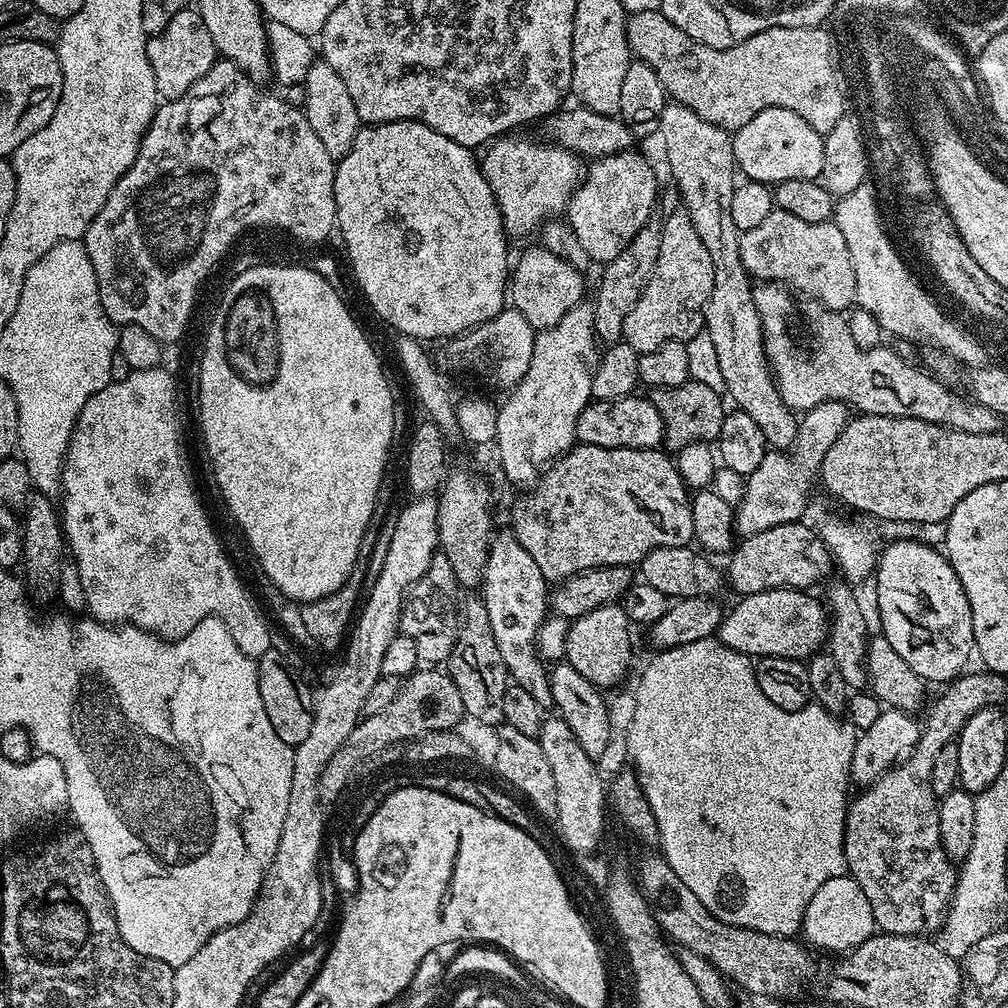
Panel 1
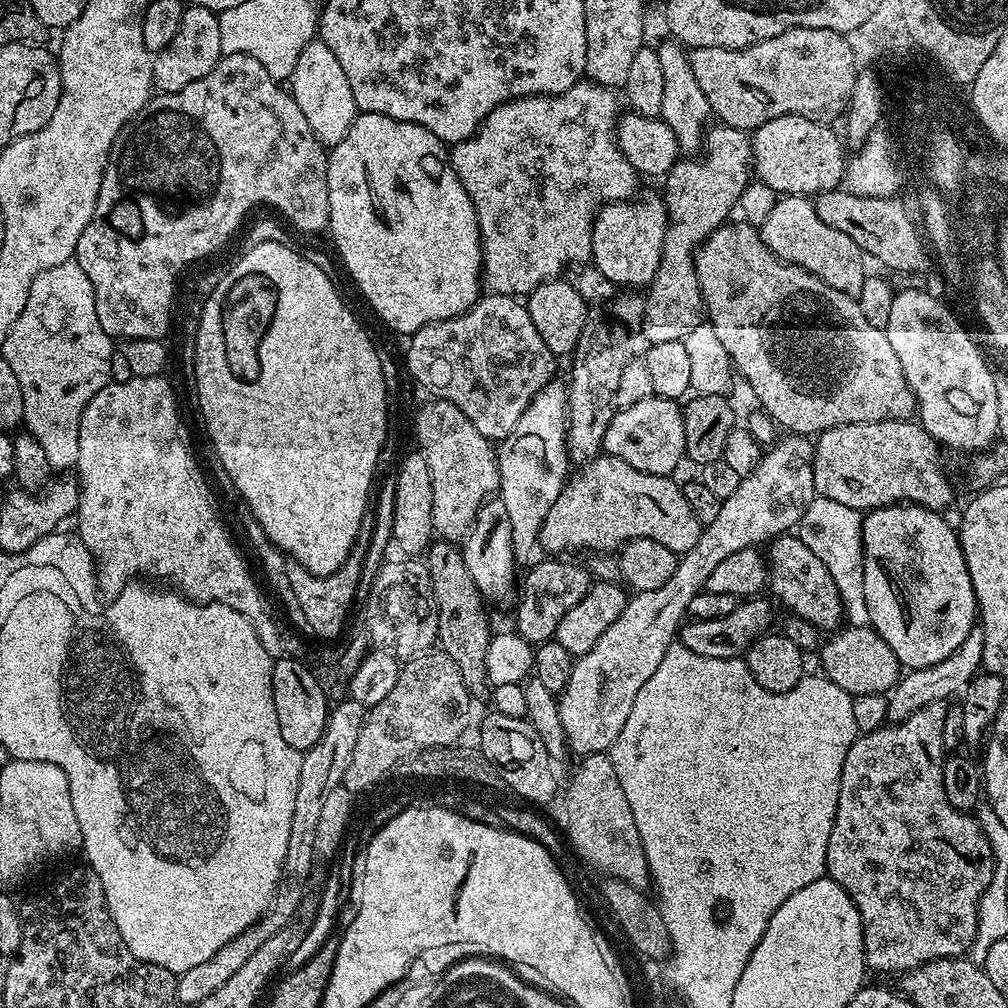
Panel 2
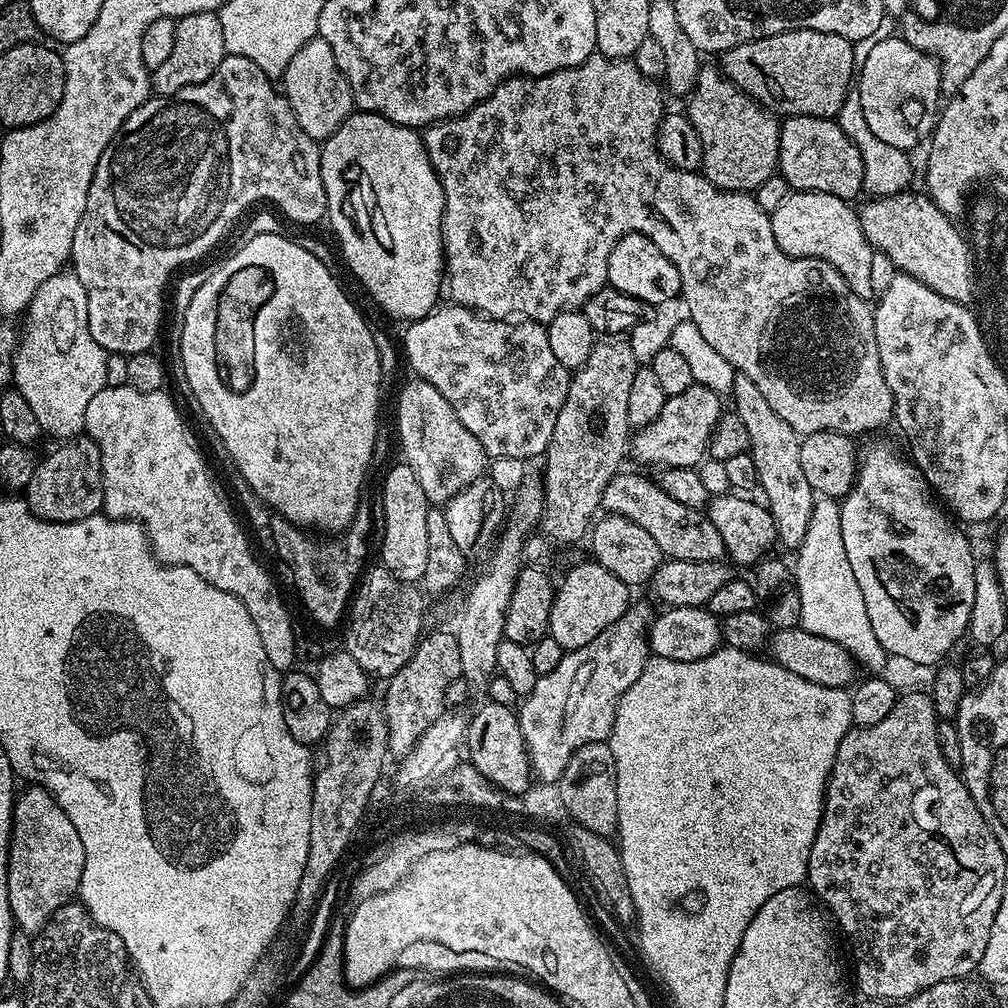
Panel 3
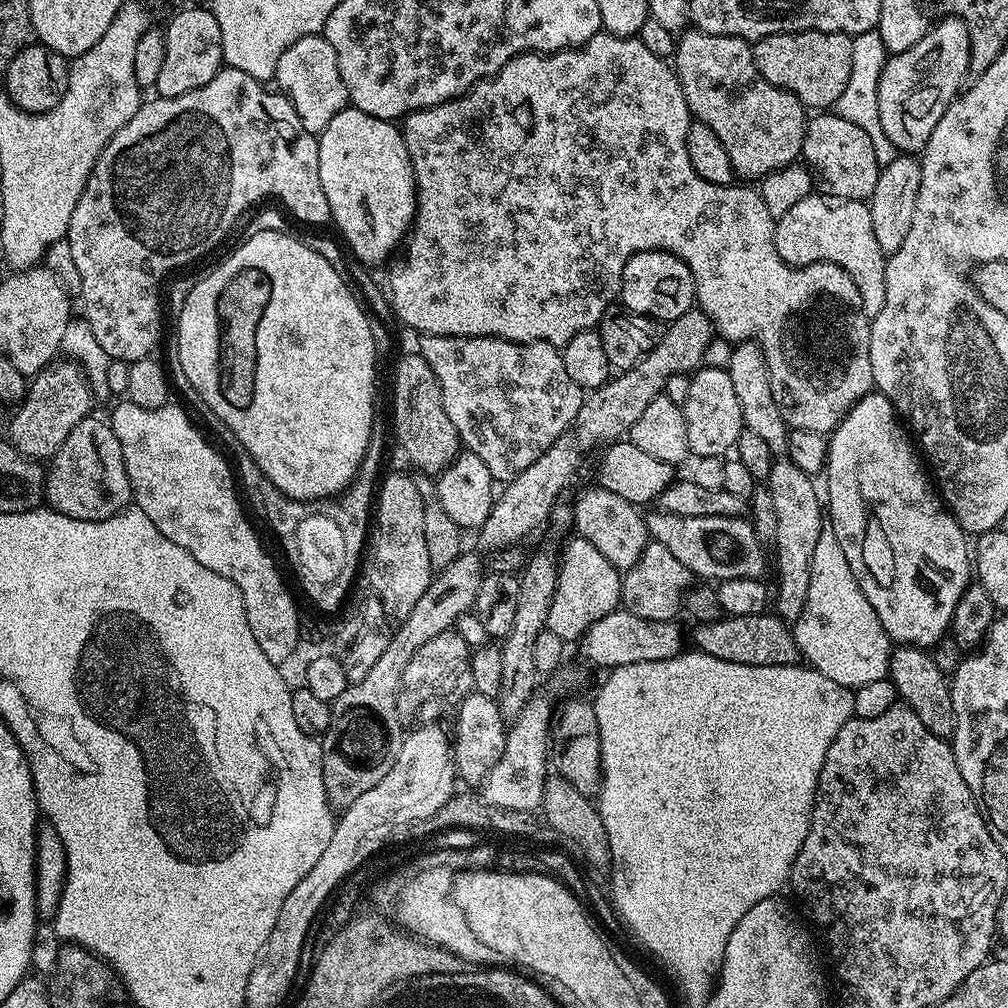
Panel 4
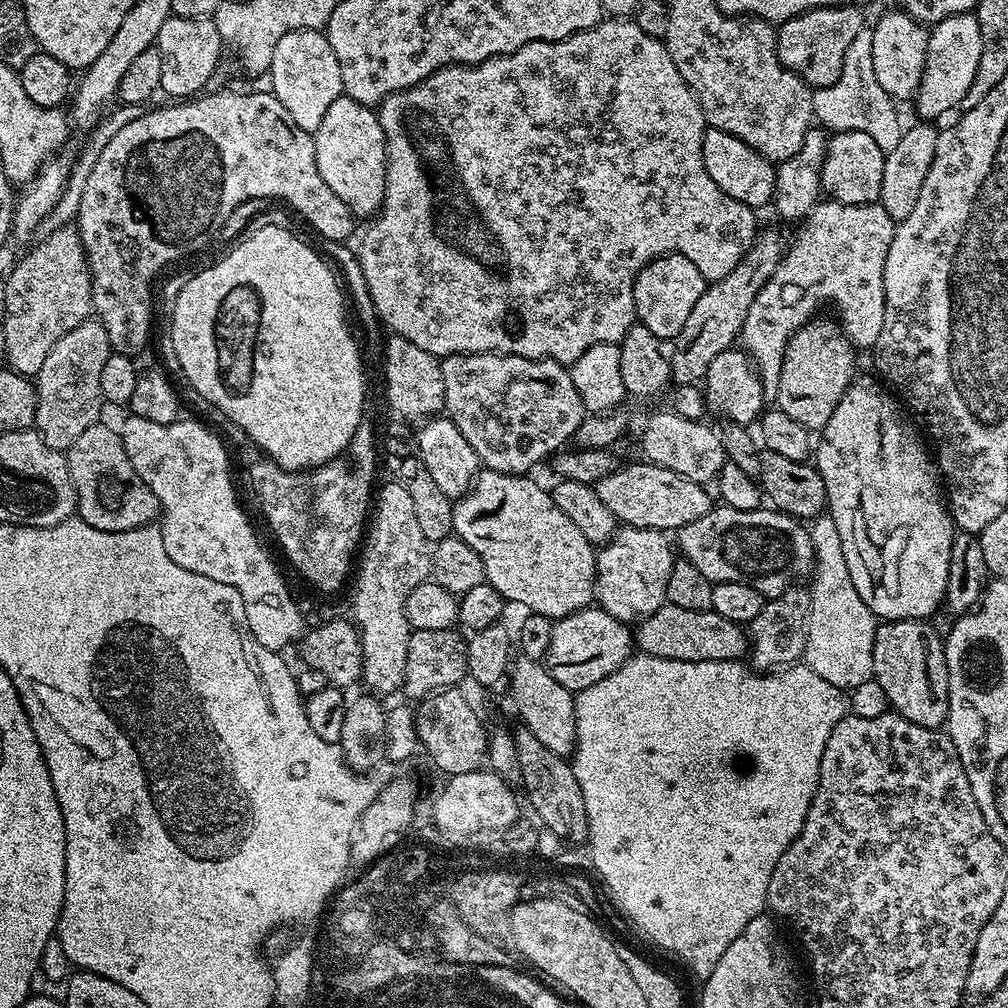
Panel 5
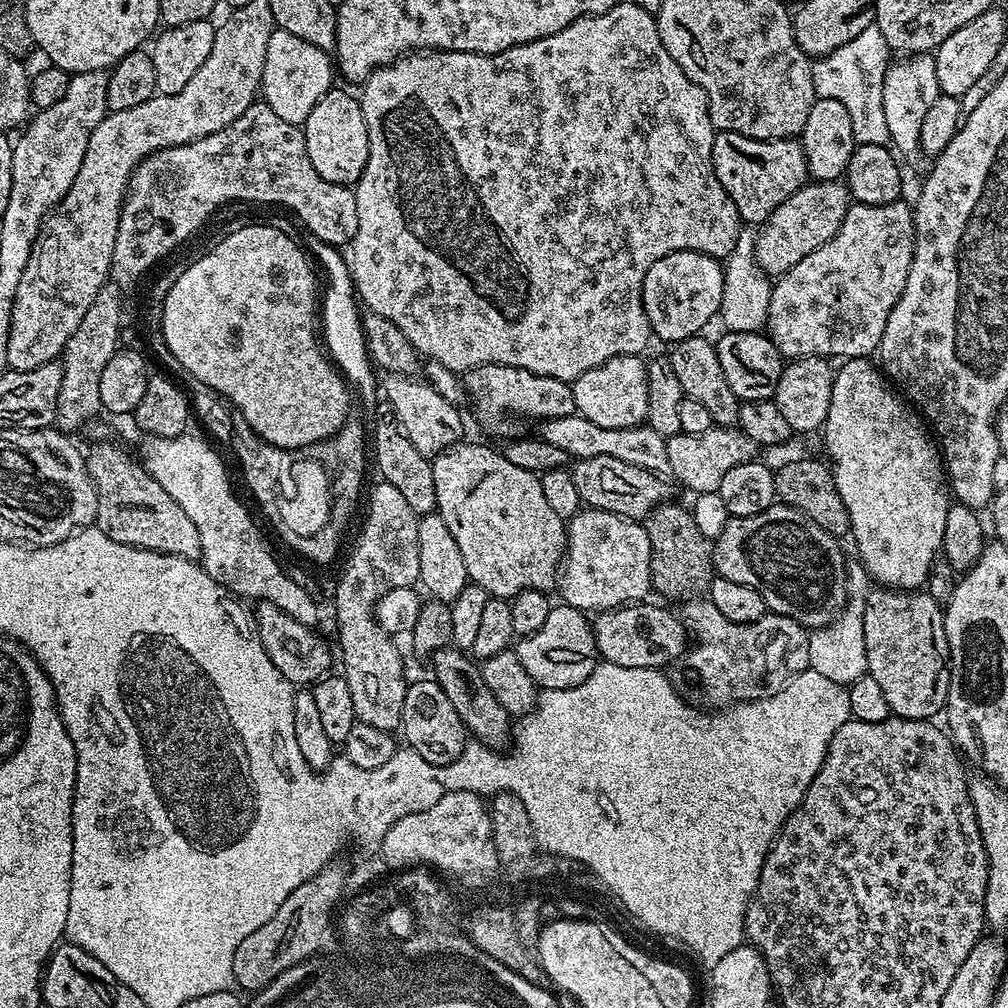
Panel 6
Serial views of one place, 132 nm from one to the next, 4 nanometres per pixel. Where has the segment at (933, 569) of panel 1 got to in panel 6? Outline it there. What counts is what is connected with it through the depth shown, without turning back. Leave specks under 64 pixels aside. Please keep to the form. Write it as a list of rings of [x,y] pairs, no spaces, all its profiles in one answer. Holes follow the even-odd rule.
[[[854,356],[845,359],[841,364],[844,365],[842,365],[841,368],[837,367],[832,377],[830,410],[826,414],[826,422],[822,429],[822,435],[824,435],[824,448],[828,451],[829,457],[827,456],[827,459],[830,461],[832,477],[838,486],[838,494],[842,494],[842,502],[846,502],[846,510],[850,514],[850,536],[851,539],[856,539],[857,553],[855,552],[855,555],[858,557],[860,563],[864,565],[864,571],[868,573],[869,577],[871,577],[877,585],[893,590],[919,589],[926,584],[932,564],[935,563],[941,555],[942,530],[946,530],[946,514],[948,513],[948,505],[950,503],[950,488],[946,483],[942,453],[938,447],[937,441],[930,435],[925,421],[901,399],[897,389],[889,383],[883,371],[881,371],[871,359],[863,356]]]

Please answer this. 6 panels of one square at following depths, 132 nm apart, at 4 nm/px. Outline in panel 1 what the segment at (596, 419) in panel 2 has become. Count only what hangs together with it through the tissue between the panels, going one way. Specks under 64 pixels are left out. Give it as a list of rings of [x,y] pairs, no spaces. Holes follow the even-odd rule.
[[[653,218],[634,234],[630,246],[618,254],[618,258],[607,261],[603,265],[604,273],[600,276],[600,285],[596,288],[596,300],[592,304],[594,310],[594,330],[597,341],[605,345],[617,343],[623,337],[626,314],[634,306],[646,286],[646,282],[652,276],[654,266],[658,262],[658,250],[662,246],[662,234],[664,233],[664,220]]]

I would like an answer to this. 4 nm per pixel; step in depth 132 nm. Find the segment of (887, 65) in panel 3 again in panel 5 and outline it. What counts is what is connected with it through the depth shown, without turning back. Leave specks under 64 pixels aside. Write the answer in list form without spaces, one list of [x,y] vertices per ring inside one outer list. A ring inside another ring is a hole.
[[[963,12],[936,23],[928,38],[920,89],[914,97],[920,115],[917,117],[932,122],[937,119],[935,116],[959,106],[962,98],[966,98],[966,90],[970,90],[970,82],[974,82],[974,74],[978,74],[978,58],[982,58],[982,30],[975,14]]]

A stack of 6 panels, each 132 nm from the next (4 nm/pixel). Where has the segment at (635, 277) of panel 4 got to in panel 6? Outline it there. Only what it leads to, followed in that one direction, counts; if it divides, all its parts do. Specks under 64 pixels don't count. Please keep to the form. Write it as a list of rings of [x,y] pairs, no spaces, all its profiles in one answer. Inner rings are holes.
[[[671,252],[666,258],[658,258],[650,270],[646,270],[642,298],[644,313],[649,319],[651,335],[657,340],[677,342],[691,336],[699,336],[711,320],[719,313],[724,289],[724,265],[717,257],[707,256],[701,252]]]

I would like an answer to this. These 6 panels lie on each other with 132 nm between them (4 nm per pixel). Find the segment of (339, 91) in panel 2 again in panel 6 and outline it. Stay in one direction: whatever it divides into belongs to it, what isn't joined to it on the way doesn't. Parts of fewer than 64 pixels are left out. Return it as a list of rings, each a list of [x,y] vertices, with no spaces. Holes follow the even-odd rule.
[[[276,28],[270,34],[265,68],[262,70],[259,91],[263,103],[268,104],[278,118],[302,126],[306,118],[310,118],[310,110],[318,106],[326,93],[333,91],[332,72],[334,76],[334,60],[329,53],[318,50],[318,46],[310,46],[310,42],[302,42],[302,38],[294,34],[286,34],[286,30]]]

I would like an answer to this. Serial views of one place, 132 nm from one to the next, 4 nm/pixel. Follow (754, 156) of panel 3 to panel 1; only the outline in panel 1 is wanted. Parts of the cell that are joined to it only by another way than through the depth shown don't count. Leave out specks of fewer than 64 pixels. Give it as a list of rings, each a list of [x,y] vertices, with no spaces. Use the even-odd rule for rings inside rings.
[[[683,210],[667,213],[658,262],[630,314],[626,314],[623,343],[641,353],[658,350],[667,340],[690,341],[705,331],[704,310],[713,286],[714,262],[710,262],[710,253],[694,231],[694,222]]]

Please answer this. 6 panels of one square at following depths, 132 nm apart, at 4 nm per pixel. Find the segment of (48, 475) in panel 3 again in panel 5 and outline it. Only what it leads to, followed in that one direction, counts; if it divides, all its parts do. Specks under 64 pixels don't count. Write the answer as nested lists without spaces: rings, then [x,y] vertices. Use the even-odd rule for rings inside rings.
[[[104,422],[90,426],[90,430],[85,430],[78,442],[74,442],[71,448],[67,449],[66,455],[70,466],[70,478],[76,491],[76,512],[79,519],[94,526],[94,530],[125,532],[151,525],[160,516],[160,500],[154,498],[154,490],[150,490],[150,486],[146,486],[142,478],[138,478],[138,470],[134,470],[126,454],[126,446],[115,427],[107,428]]]

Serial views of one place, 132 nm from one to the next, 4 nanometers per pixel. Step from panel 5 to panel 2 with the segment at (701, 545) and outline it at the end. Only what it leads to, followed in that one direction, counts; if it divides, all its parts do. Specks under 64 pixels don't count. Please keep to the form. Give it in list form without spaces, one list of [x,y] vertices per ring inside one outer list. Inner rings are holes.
[[[601,454],[573,471],[565,480],[564,489],[558,494],[558,502],[550,506],[550,514],[546,514],[546,522],[542,522],[540,545],[548,554],[572,554],[568,552],[580,552],[583,548],[589,548],[592,552],[615,553],[631,540],[650,538],[654,542],[662,542],[662,546],[671,552],[688,552],[698,542],[702,521],[694,514],[692,504],[686,502],[683,487],[674,481],[672,476],[646,474],[642,470],[634,470],[630,462]]]

